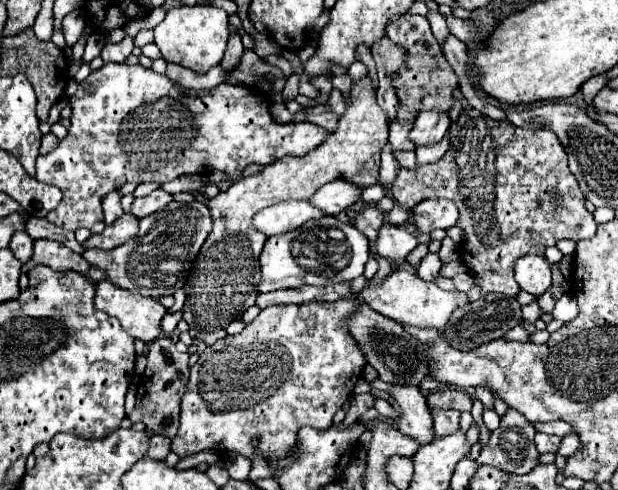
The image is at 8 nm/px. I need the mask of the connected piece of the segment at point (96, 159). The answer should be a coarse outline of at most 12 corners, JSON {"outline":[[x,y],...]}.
{"outline":[[104,63],[36,159],[48,221],[102,233],[100,201],[306,155],[254,89]]}

